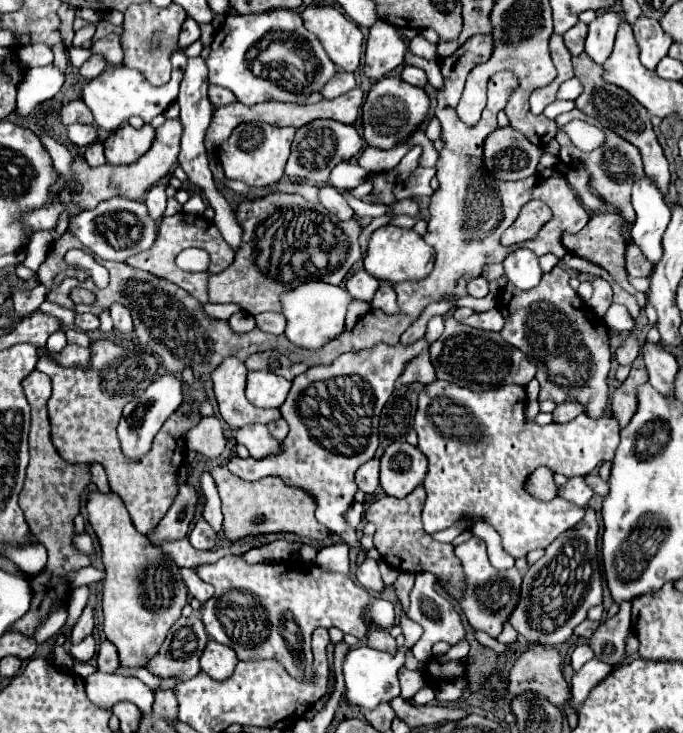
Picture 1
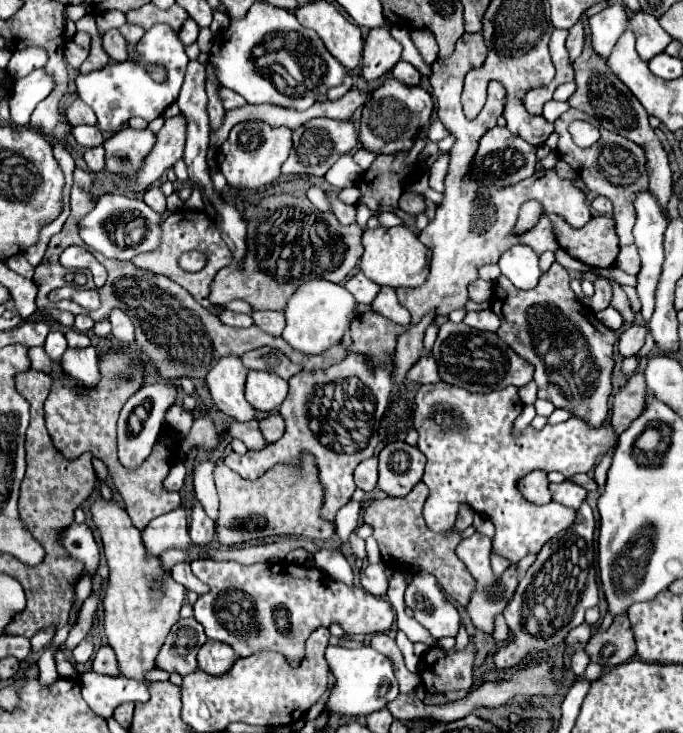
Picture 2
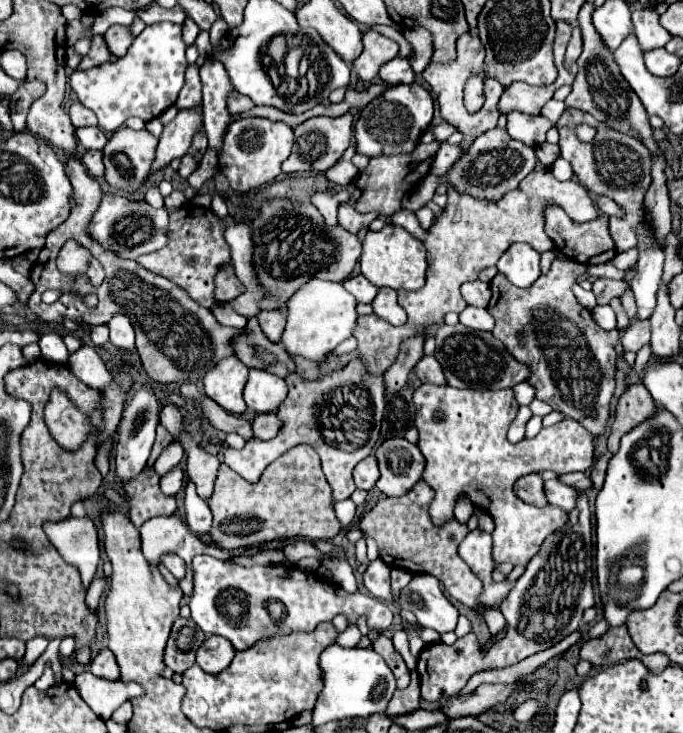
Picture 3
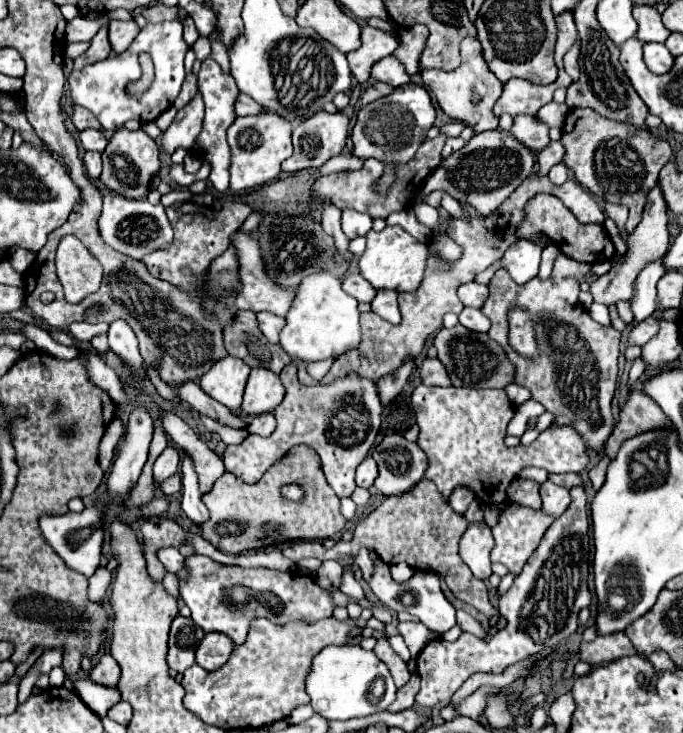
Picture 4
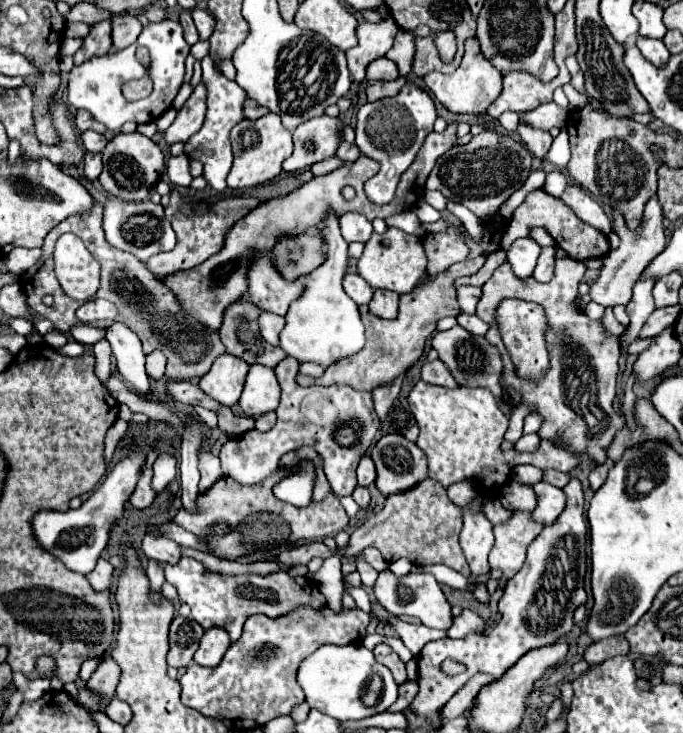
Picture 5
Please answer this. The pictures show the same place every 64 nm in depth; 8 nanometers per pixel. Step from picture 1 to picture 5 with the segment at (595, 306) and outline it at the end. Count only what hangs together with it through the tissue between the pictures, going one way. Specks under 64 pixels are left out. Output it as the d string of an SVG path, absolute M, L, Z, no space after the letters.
M652 196L652 200L648 200L646 204L646 210L644 210L644 220L640 224L640 228L636 228L634 231L628 231L629 229L624 226L624 218L620 212L612 210L612 216L614 216L614 226L612 230L620 238L620 246L616 250L610 250L606 256L604 256L604 268L600 270L600 276L598 280L592 284L590 288L590 298L594 302L598 302L600 306L618 306L618 304L628 304L630 298L632 298L632 286L634 286L634 280L642 274L642 270L666 248L666 238L664 238L664 226L662 226L662 210L660 210L660 204L658 204L658 198Z

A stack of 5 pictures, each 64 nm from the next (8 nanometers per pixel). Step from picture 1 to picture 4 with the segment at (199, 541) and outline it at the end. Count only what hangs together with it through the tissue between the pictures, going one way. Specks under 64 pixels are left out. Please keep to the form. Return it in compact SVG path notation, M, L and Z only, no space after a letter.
M184 452L180 460L180 476L182 476L182 510L194 524L200 524L208 518L208 510L200 500L202 494L198 490L198 474L188 452Z

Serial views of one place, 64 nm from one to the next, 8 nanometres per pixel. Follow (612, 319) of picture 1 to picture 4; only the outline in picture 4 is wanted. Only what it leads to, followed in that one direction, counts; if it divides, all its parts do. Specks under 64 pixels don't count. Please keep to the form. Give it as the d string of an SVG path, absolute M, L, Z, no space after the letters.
M592 304L590 308L588 308L588 314L596 320L596 322L600 322L600 324L604 324L604 326L610 326L610 316L608 316L608 308L604 306L604 304Z

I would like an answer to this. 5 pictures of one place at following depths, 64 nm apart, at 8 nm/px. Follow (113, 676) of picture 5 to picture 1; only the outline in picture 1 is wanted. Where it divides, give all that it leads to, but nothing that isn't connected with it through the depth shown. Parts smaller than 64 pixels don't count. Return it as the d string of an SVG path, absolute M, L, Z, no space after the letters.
M104 640L104 642L100 644L98 654L96 654L96 666L98 666L98 670L112 674L112 672L118 670L118 664L120 664L120 662L118 662L116 648L114 648L108 640Z

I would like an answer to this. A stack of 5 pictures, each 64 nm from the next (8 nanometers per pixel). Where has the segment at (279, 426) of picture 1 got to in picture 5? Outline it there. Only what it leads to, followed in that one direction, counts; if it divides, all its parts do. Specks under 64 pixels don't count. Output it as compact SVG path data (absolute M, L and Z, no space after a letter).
M266 412L266 414L256 418L256 430L260 430L260 432L270 430L274 424L276 424L276 414L274 412Z

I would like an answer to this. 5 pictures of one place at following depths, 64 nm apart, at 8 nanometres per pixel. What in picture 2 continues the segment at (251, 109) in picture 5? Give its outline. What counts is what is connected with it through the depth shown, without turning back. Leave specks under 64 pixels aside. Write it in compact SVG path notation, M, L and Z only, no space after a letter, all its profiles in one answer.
M220 88L220 98L222 98L222 106L224 106L224 110L242 108L242 106L248 104L244 98L240 98L240 94L236 94L234 90L228 90L228 88Z

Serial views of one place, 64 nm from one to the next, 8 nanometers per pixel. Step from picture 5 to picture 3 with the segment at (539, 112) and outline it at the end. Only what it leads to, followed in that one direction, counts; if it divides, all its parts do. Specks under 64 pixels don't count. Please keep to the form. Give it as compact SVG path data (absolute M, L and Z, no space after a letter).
M550 100L550 102L548 102L544 108L542 108L542 116L544 116L544 118L548 118L548 120L550 120L550 122L556 126L564 110L566 110L566 104L564 104L564 102Z

